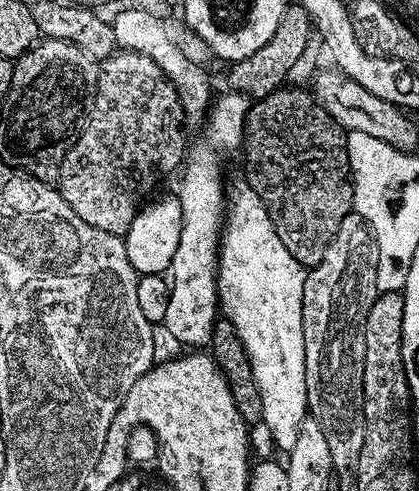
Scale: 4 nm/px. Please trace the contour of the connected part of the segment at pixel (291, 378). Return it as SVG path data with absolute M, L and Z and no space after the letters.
M237 178L231 181L230 191L226 196L226 219L220 238L220 263L216 265L216 299L219 311L223 319L229 320L238 330L238 338L242 338L242 346L250 358L250 366L254 370L254 382L258 382L258 394L262 394L262 414L264 415L263 427L268 427L268 432L272 435L272 440L281 448L281 453L286 454L294 446L296 435L300 429L300 423L308 416L308 395L306 394L306 346L304 345L304 335L302 334L302 290L304 289L304 277L306 269L290 255L290 250L282 246L282 238L274 230L274 222L268 213L268 207L254 194L254 190L248 185L248 181Z

